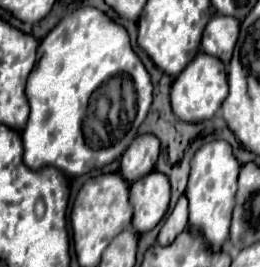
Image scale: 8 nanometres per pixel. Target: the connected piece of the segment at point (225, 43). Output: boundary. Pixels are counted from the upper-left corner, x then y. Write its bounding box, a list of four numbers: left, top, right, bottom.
[201,16,239,64]

